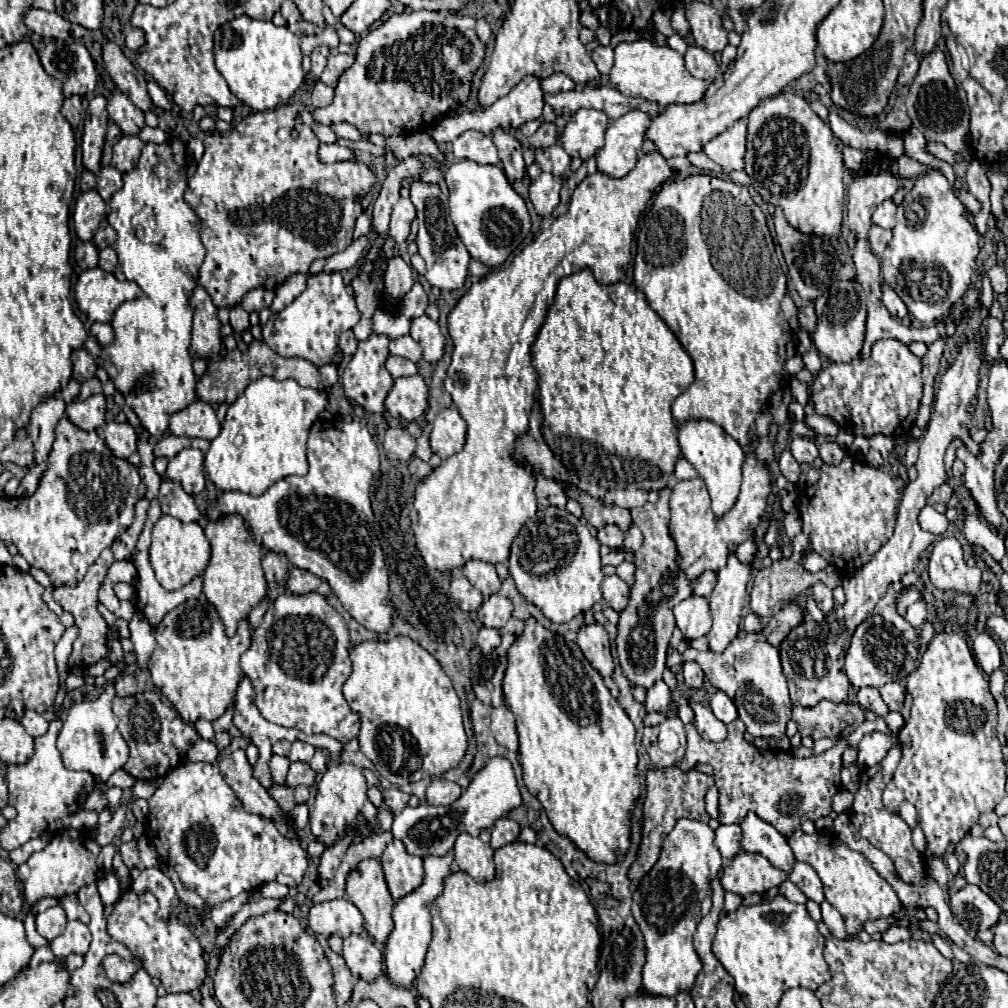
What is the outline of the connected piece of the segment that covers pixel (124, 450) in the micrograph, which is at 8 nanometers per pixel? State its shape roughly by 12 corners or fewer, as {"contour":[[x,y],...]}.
{"contour":[[129,422],[105,424],[101,436],[117,458],[137,450]]}

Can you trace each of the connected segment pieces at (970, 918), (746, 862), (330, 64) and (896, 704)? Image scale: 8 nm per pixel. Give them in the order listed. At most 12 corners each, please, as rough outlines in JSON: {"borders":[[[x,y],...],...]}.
{"borders":[[[977,886],[951,892],[951,910],[975,936],[1003,910]],[[739,852],[721,874],[727,892],[763,894],[787,880],[759,854]],[[331,54],[321,82],[335,86],[353,54]],[[889,682],[879,692],[889,710],[899,712],[905,700],[903,684]]]}

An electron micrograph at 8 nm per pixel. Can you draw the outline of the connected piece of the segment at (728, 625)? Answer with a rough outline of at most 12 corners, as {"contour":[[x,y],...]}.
{"contour":[[731,554],[709,598],[711,652],[737,636],[751,566]]}

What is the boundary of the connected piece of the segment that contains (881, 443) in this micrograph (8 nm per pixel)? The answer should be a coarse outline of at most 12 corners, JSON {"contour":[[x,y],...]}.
{"contour":[[871,436],[871,448],[879,450],[883,458],[893,450],[889,436]]}

